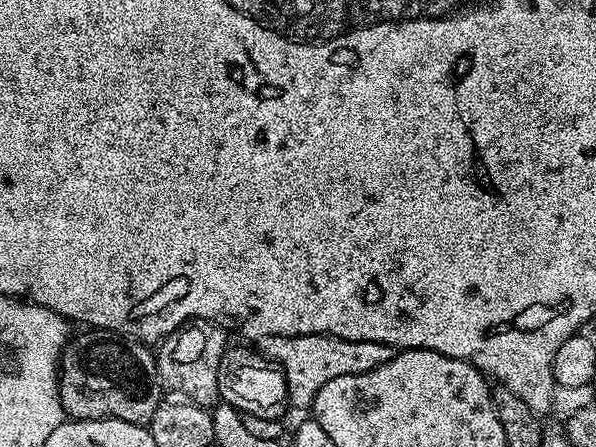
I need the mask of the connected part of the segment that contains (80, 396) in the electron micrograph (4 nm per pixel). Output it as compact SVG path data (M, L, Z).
M83 332L70 339L59 359L59 403L71 420L116 418L138 426L150 423L165 394L150 345L110 332Z

